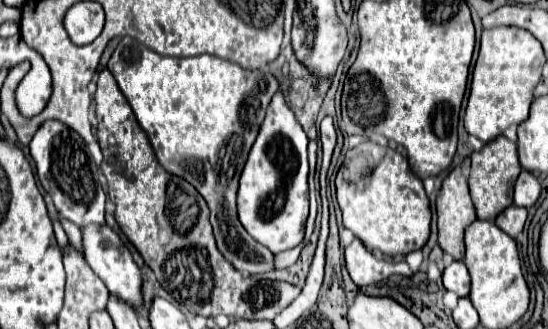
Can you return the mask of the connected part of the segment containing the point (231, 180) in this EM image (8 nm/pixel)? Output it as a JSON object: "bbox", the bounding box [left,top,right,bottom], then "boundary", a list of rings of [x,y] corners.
{"bbox":[107,36,279,274],"boundary":[[[129,36],[121,38],[107,68],[115,76],[121,92],[131,104],[139,126],[145,130],[157,154],[159,164],[171,174],[181,174],[181,178],[191,182],[197,188],[197,192],[205,198],[211,210],[211,226],[213,226],[219,252],[241,272],[261,274],[261,272],[275,270],[273,252],[267,250],[263,244],[255,242],[245,232],[245,228],[241,226],[237,218],[237,204],[235,204],[239,176],[245,166],[249,148],[253,146],[257,138],[259,126],[265,118],[265,108],[269,106],[273,94],[279,88],[279,82],[275,82],[275,76],[263,70],[245,70],[235,62],[221,60],[209,54],[191,56],[191,58],[161,56]]]}

